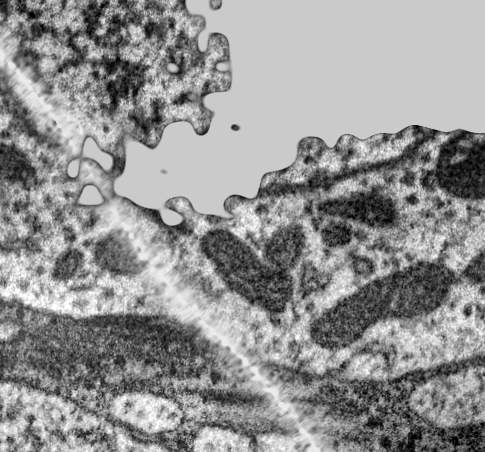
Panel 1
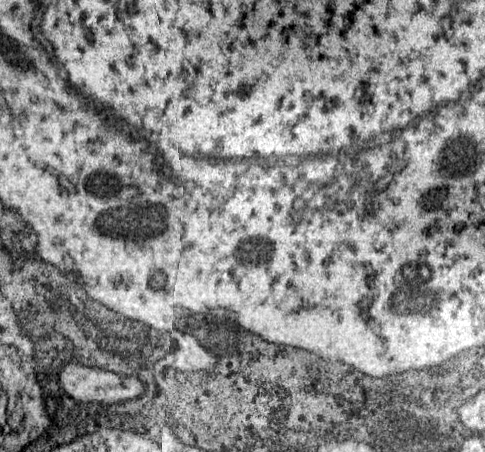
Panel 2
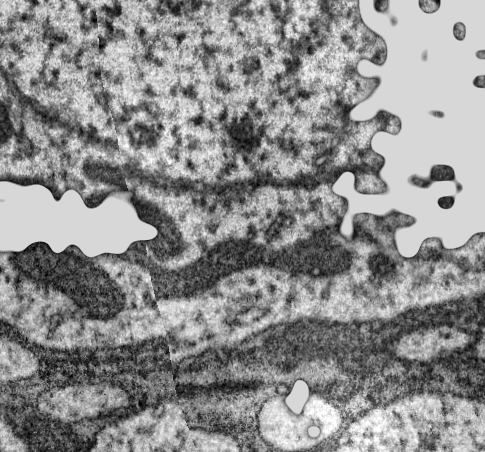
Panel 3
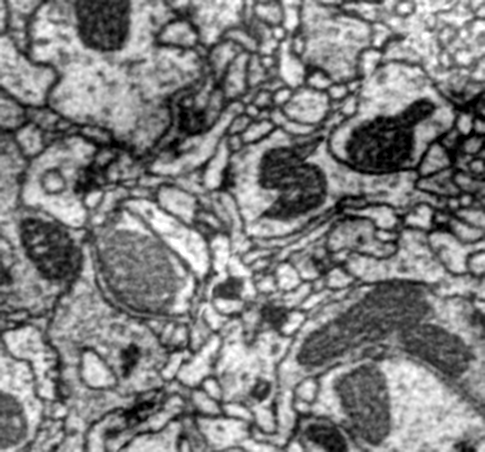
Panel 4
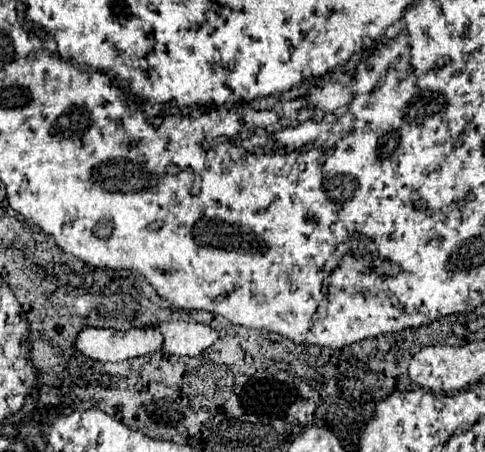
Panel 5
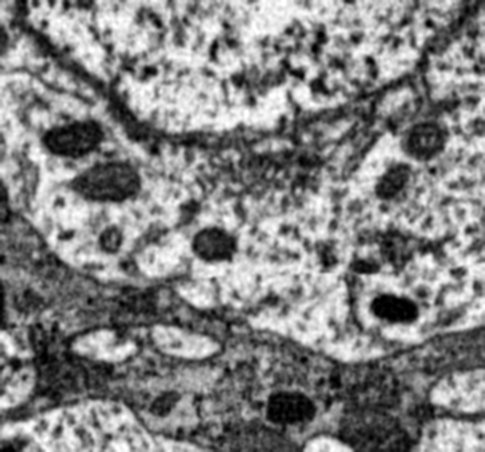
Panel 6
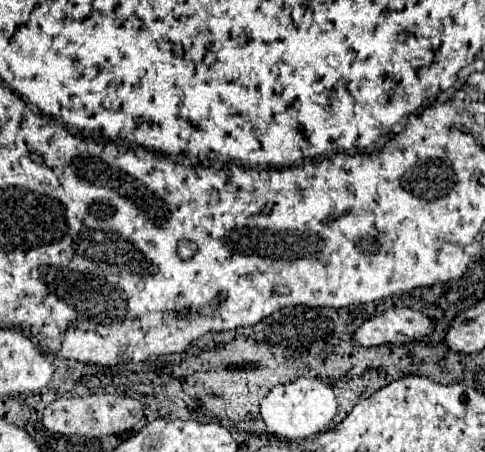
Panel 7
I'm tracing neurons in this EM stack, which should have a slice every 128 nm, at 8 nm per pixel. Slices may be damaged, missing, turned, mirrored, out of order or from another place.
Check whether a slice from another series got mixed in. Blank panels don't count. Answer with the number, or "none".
4

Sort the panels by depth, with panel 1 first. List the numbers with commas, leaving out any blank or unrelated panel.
1, 3, 7, 2, 6, 5

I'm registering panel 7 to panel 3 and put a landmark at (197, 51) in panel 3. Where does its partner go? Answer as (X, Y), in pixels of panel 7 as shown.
(194, 38)

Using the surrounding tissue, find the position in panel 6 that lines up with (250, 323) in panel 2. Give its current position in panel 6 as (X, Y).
(226, 310)

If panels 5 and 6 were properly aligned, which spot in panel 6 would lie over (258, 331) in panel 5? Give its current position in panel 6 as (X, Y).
(283, 341)

